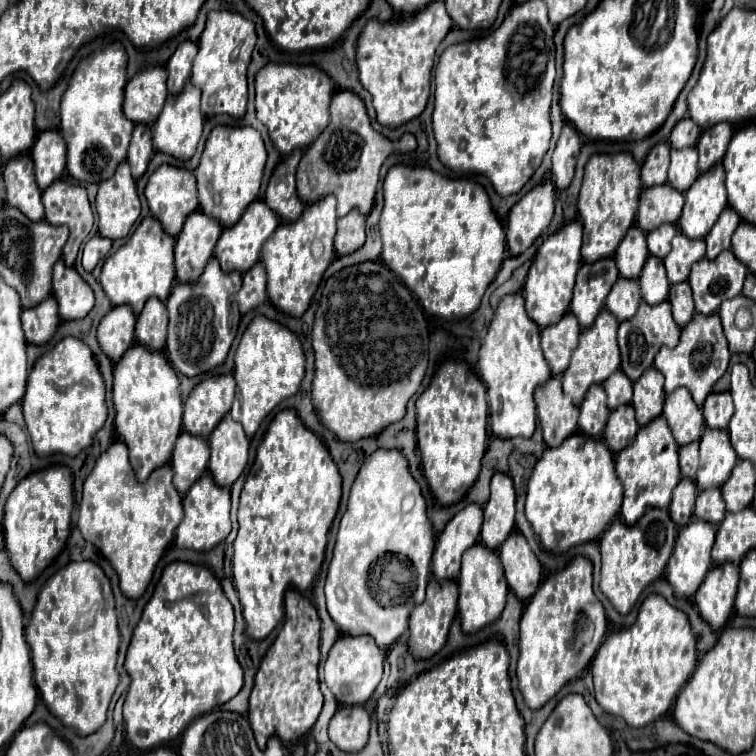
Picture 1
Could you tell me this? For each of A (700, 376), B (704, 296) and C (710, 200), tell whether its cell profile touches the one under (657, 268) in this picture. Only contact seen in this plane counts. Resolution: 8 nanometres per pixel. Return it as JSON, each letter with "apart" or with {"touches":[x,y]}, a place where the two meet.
{"A":"apart","B":"apart","C":"apart"}

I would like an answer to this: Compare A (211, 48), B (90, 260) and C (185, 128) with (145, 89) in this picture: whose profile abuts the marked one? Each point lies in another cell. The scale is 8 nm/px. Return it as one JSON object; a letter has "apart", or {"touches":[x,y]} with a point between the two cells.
{"A":"apart","B":"apart","C":{"touches":[161,111]}}

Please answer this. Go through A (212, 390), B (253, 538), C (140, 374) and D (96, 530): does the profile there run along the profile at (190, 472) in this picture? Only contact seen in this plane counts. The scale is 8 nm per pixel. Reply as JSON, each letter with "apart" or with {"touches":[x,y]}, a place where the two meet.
{"A":{"touches":[194,435]},"B":"apart","C":{"touches":[173,446]},"D":{"touches":[172,480]}}

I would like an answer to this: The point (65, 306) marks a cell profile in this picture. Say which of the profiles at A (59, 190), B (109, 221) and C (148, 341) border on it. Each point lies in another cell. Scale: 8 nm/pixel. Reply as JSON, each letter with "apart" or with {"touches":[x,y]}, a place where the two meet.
{"A":{"touches":[65,265]},"B":"apart","C":"apart"}

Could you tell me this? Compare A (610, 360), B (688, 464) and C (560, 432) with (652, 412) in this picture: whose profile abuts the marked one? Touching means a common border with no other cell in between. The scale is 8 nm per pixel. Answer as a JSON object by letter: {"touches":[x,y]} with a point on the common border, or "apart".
{"A":"apart","B":"apart","C":"apart"}

